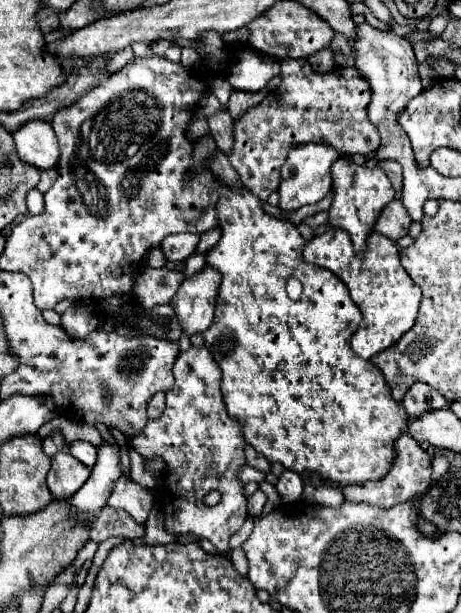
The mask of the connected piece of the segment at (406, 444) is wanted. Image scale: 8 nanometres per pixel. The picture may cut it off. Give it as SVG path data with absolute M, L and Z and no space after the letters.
M407 433L401 435L397 441L395 441L395 451L397 451L397 457L393 461L393 467L391 471L387 473L387 477L379 479L379 481L369 481L365 485L349 485L349 487L343 487L343 495L347 501L365 501L369 505L377 505L377 507L393 507L397 503L403 503L403 501L411 501L413 497L419 497L427 491L427 487L431 485L431 455L425 453L419 443L409 437Z

